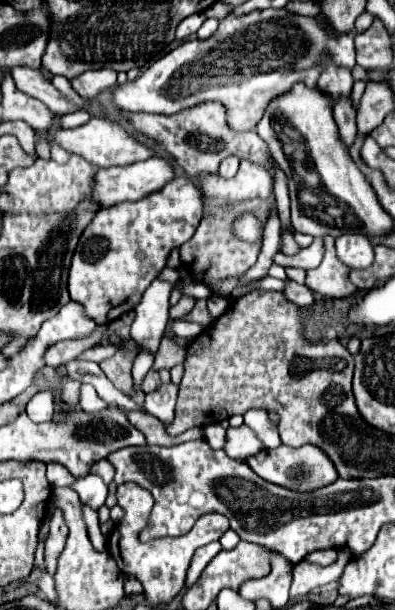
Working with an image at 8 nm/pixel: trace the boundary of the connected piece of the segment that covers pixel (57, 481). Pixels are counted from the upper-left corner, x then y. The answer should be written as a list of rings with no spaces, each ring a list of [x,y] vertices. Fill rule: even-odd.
[[[47,464],[47,480],[51,486],[71,486],[75,478],[61,466],[61,464]]]

